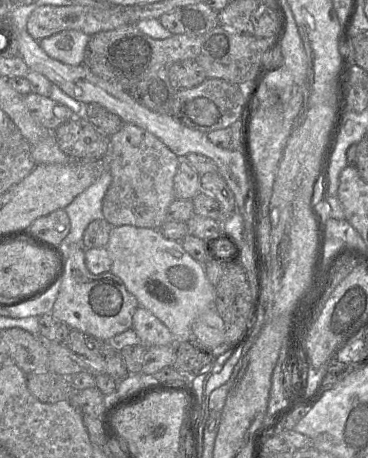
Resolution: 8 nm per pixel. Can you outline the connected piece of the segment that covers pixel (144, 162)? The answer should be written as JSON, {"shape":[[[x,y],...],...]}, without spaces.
{"shape":[[[123,123],[121,128],[110,136],[108,154],[102,160],[106,162],[106,168],[112,175],[112,182],[103,198],[102,217],[112,227],[130,225],[159,229],[167,220],[168,208],[175,199],[173,181],[180,158],[150,132],[136,125]]]}

